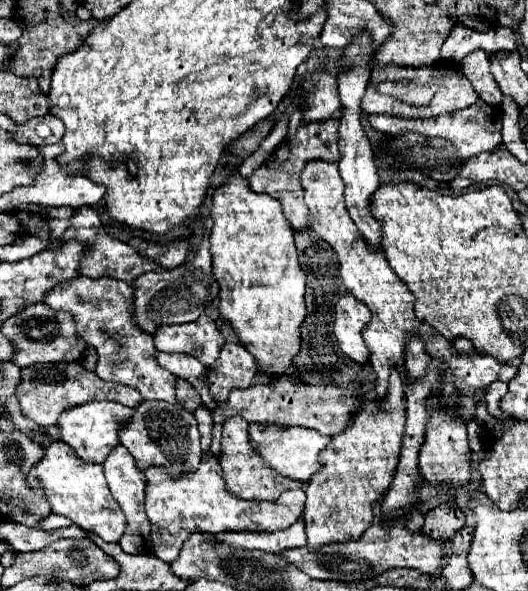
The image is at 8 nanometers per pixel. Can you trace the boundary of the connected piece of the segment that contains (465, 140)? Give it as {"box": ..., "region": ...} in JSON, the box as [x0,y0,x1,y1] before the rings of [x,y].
{"box":[369,100,501,160],"region":[[[479,100],[477,104],[473,104],[465,110],[443,114],[443,116],[433,116],[433,118],[425,118],[425,120],[409,120],[409,118],[385,116],[385,114],[371,114],[369,124],[375,130],[379,130],[383,134],[391,134],[391,136],[399,136],[399,132],[417,132],[427,138],[443,138],[457,148],[461,160],[471,158],[469,154],[491,152],[501,144],[501,110],[485,104],[483,100]]]}

